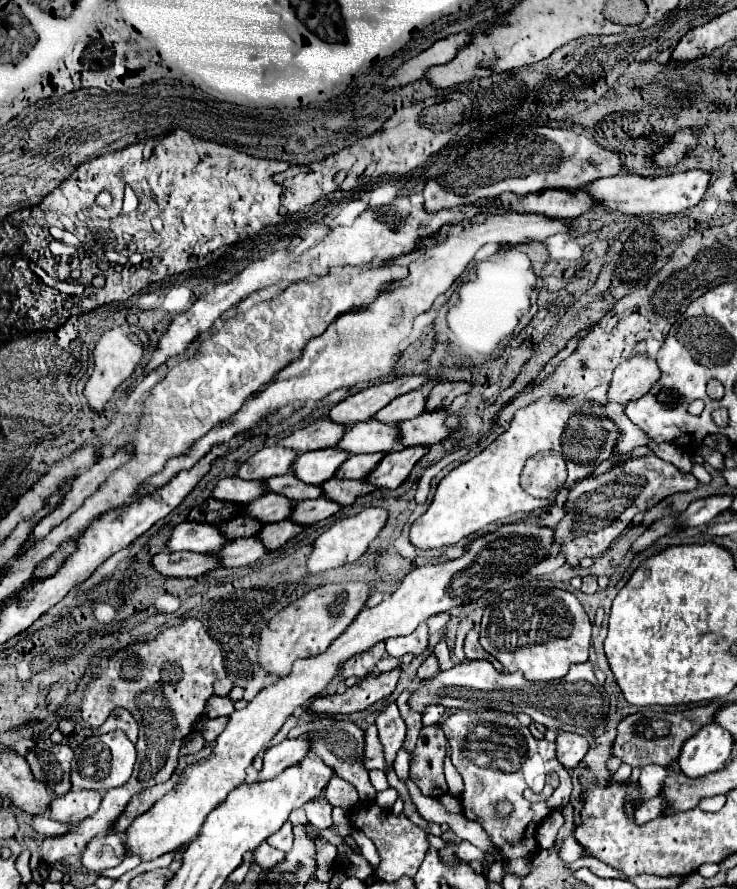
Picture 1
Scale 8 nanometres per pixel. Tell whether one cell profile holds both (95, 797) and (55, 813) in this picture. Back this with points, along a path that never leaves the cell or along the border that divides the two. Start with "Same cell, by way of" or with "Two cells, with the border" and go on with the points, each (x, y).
Same cell, by way of (81, 801), (73, 808)

